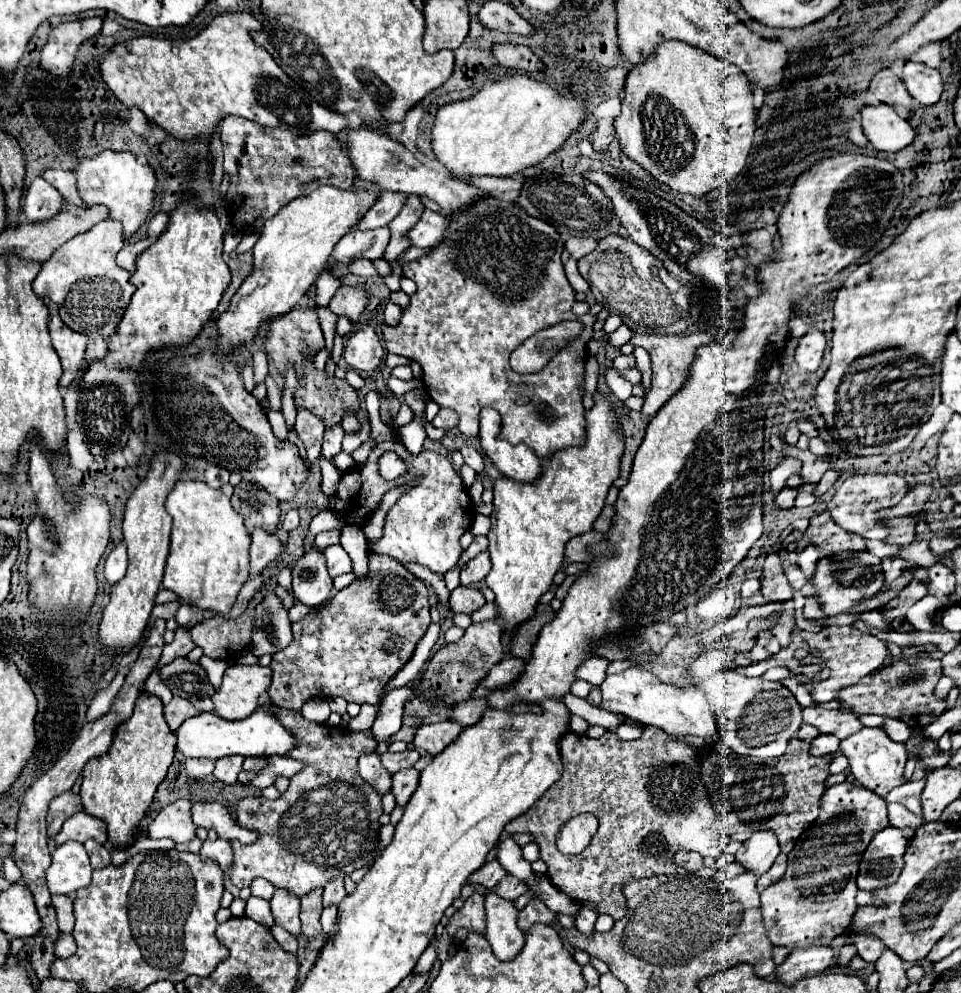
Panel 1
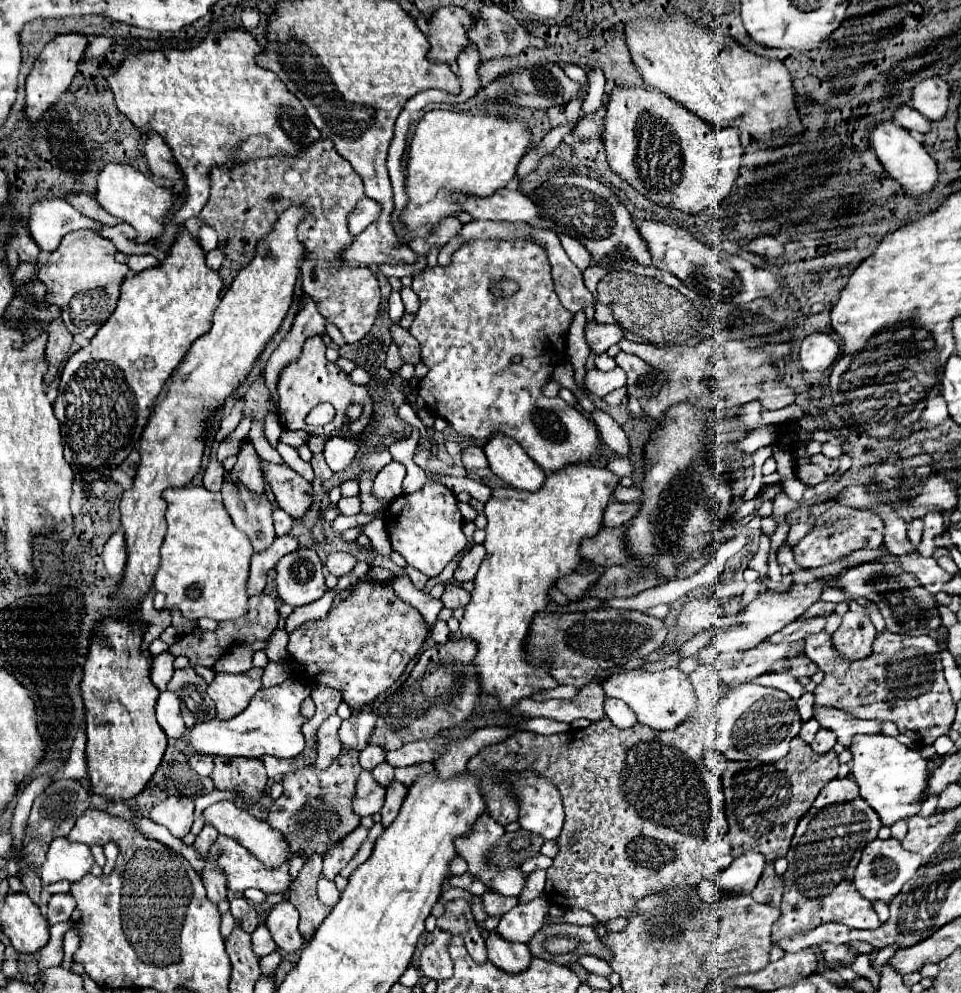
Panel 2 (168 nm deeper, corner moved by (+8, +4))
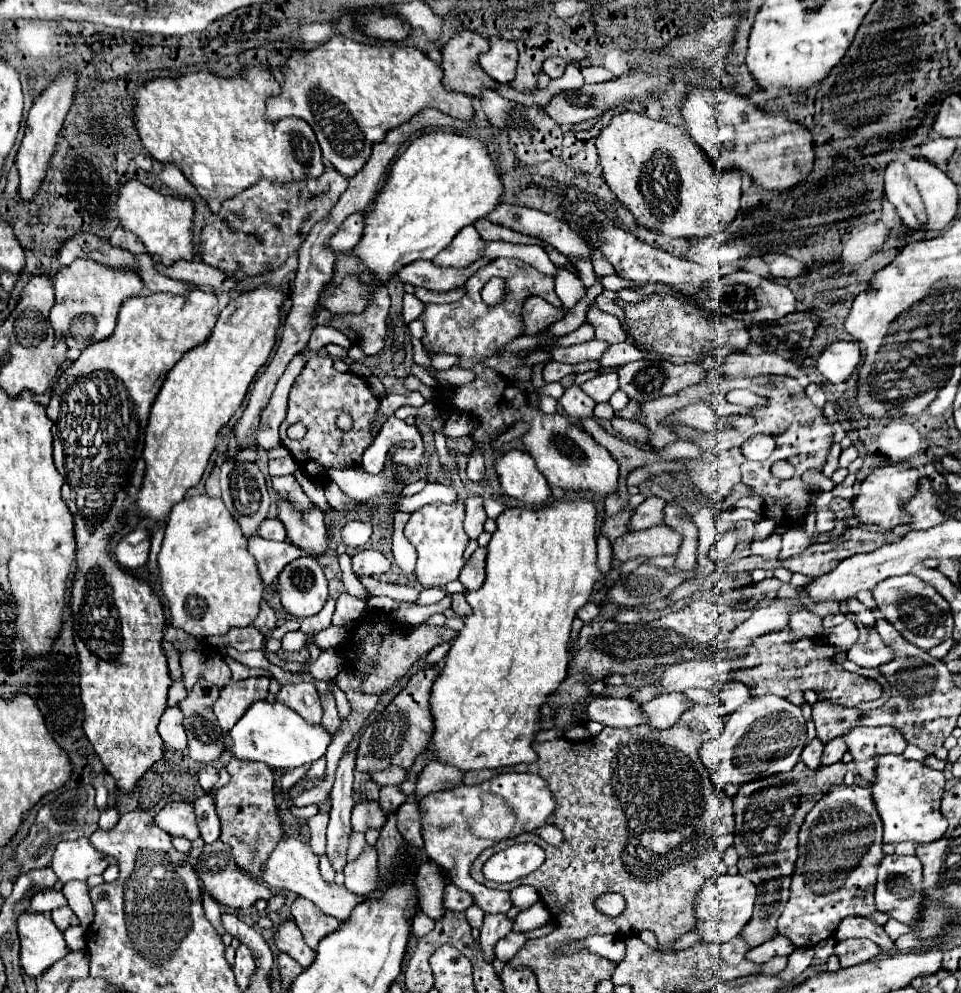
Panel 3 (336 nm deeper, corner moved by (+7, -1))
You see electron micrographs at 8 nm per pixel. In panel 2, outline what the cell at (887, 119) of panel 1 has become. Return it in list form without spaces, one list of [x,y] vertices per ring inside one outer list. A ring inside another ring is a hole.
[[[886,121],[886,123],[880,123],[872,129],[872,135],[870,135],[870,147],[876,151],[884,171],[888,173],[888,177],[892,177],[906,195],[910,197],[926,197],[936,181],[938,181],[938,165],[936,161],[928,155],[928,151],[922,147],[922,143],[918,143],[910,131],[898,127],[894,121]]]

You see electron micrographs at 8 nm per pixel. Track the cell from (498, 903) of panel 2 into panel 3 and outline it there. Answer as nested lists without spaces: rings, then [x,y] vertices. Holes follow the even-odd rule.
[[[485,914],[483,918],[483,926],[481,926],[481,948],[485,958],[489,958],[489,962],[495,956],[495,944],[499,938],[503,938],[507,932],[511,932],[513,922],[507,918],[507,914]]]

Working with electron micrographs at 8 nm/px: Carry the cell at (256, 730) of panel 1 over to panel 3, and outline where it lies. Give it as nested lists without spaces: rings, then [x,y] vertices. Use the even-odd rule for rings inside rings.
[[[279,700],[255,702],[243,714],[243,718],[231,728],[227,738],[231,744],[227,744],[225,748],[233,756],[237,756],[237,760],[259,760],[259,762],[265,762],[267,766],[271,766],[273,770],[277,770],[277,768],[291,770],[291,768],[297,768],[303,764],[311,764],[325,754],[325,750],[331,742],[331,736],[327,734],[327,730],[321,724],[317,724],[317,726],[305,724],[303,718],[295,710],[291,710],[287,704],[283,704]]]

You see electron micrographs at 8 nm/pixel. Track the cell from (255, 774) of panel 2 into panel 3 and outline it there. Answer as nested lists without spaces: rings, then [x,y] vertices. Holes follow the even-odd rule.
[[[235,758],[225,768],[231,780],[215,794],[217,814],[221,818],[221,842],[231,846],[237,866],[245,868],[249,874],[255,874],[257,862],[265,862],[265,856],[269,856],[269,850],[273,850],[277,838],[283,836],[273,798],[273,770],[263,762],[237,762]]]

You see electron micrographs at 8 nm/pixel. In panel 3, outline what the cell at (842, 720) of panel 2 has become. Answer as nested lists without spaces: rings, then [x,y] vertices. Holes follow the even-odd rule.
[[[855,726],[843,734],[843,740],[853,756],[857,774],[867,782],[873,782],[873,754],[901,754],[907,746],[901,732],[893,726]]]

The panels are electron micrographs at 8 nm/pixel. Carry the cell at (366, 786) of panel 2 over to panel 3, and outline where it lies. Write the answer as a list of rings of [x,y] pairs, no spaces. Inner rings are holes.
[[[367,800],[361,804],[355,804],[351,824],[353,832],[365,832],[369,828],[381,828],[385,824],[385,812],[377,800]]]

